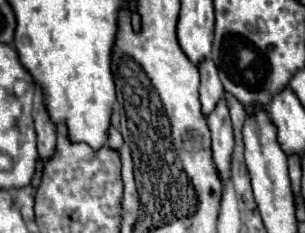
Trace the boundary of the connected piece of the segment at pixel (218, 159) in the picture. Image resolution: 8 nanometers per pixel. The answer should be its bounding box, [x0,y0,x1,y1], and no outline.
[208,99,234,177]

